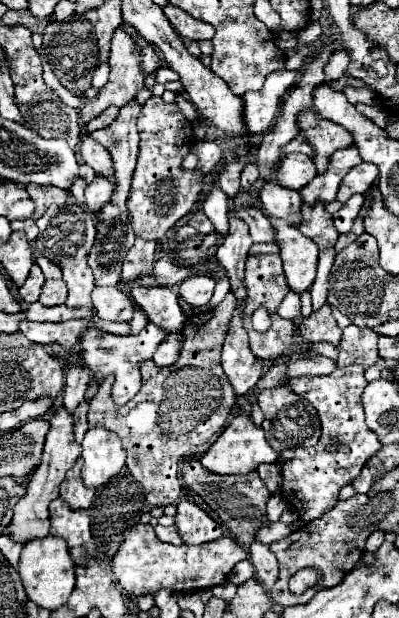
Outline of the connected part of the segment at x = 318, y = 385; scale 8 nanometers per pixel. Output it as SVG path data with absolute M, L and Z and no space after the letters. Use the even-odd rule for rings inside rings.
M353 364L347 368L337 368L329 376L315 376L315 378L293 378L289 382L291 390L307 398L315 410L319 412L321 420L321 436L313 448L299 448L291 452L283 452L285 464L281 466L283 484L281 496L283 500L299 512L303 522L311 522L319 518L327 510L331 510L337 502L339 490L345 484L351 484L353 478L359 476L365 462L381 450L381 442L377 436L365 426L361 394L367 386L363 376L363 368Z

